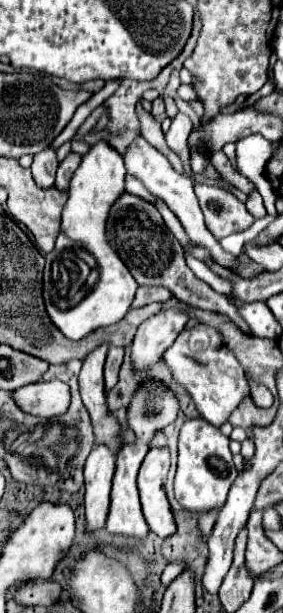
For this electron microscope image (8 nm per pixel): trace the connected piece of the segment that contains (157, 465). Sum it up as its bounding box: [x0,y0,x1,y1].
[139,447,175,539]

